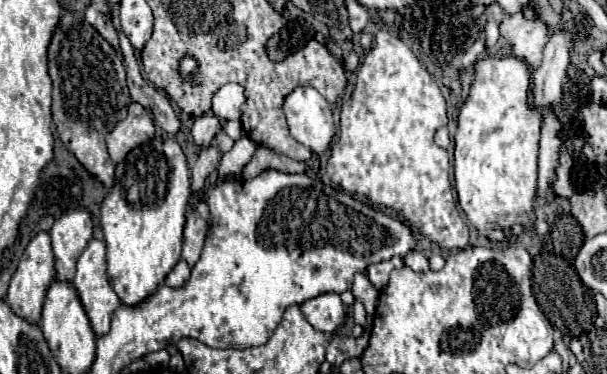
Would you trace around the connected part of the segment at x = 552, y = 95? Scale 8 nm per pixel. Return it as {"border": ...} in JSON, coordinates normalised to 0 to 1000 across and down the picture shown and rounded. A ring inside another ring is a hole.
{"border":[[[916,88],[896,126],[893,174],[876,195],[876,270],[886,286],[913,286],[926,265],[926,222],[939,168],[939,120],[952,94]]]}

